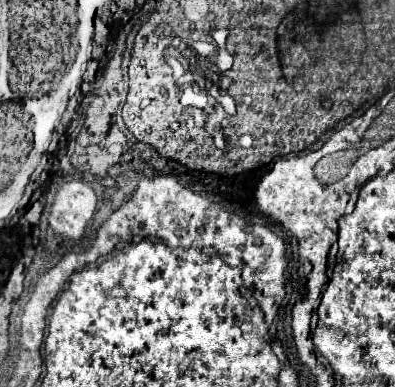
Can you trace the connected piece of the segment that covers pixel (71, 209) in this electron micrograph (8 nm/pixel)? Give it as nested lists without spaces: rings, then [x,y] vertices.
[[[83,181],[65,183],[53,201],[49,225],[61,237],[69,241],[79,241],[85,233],[87,223],[93,219],[97,209],[95,191]]]

